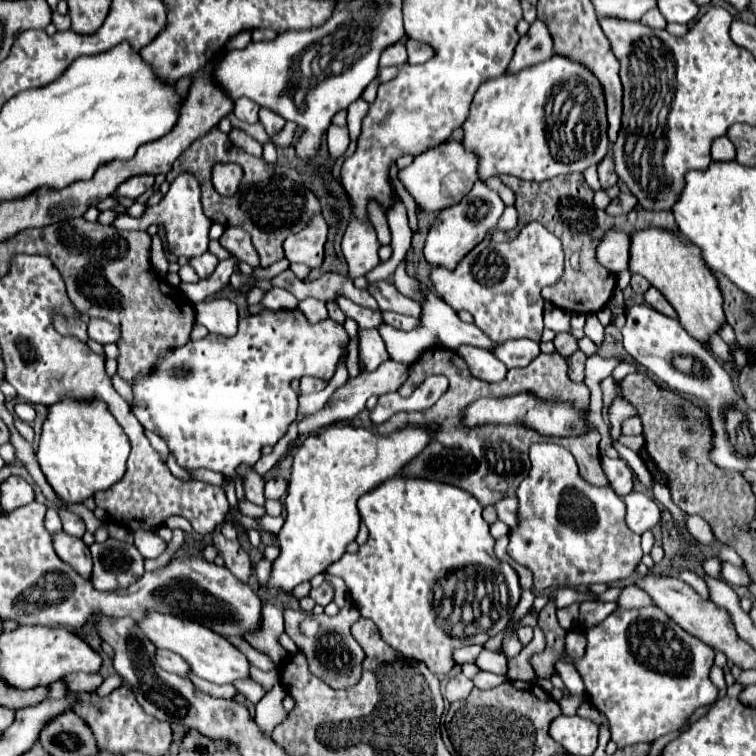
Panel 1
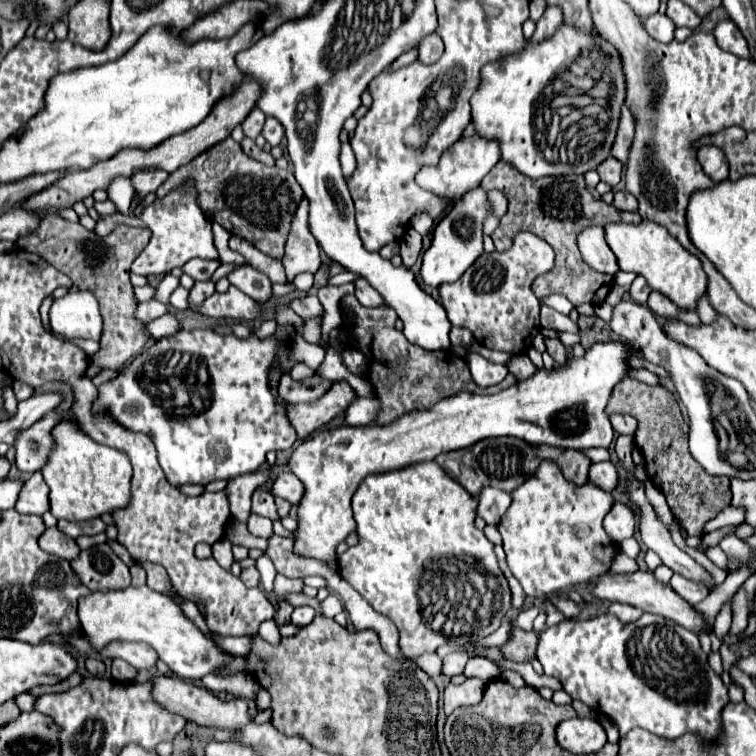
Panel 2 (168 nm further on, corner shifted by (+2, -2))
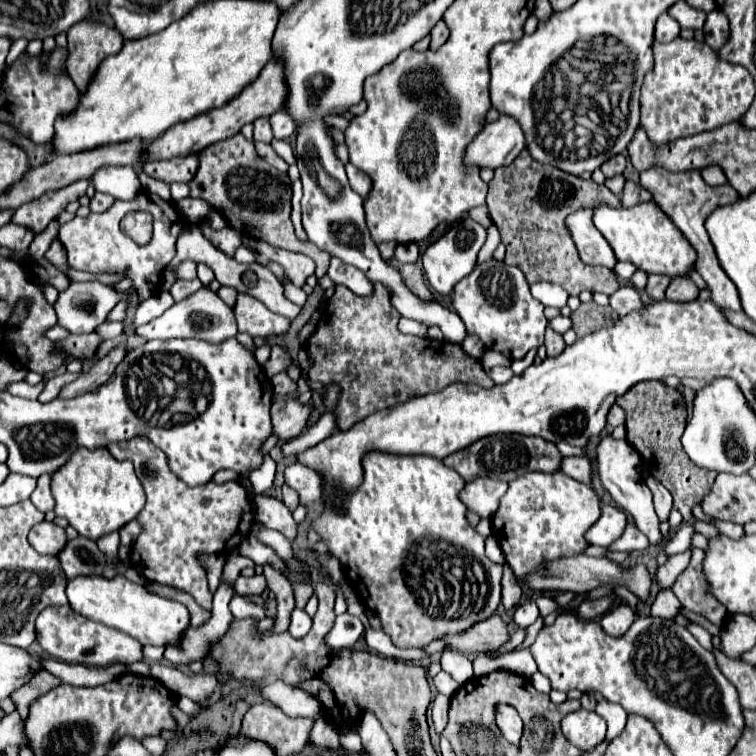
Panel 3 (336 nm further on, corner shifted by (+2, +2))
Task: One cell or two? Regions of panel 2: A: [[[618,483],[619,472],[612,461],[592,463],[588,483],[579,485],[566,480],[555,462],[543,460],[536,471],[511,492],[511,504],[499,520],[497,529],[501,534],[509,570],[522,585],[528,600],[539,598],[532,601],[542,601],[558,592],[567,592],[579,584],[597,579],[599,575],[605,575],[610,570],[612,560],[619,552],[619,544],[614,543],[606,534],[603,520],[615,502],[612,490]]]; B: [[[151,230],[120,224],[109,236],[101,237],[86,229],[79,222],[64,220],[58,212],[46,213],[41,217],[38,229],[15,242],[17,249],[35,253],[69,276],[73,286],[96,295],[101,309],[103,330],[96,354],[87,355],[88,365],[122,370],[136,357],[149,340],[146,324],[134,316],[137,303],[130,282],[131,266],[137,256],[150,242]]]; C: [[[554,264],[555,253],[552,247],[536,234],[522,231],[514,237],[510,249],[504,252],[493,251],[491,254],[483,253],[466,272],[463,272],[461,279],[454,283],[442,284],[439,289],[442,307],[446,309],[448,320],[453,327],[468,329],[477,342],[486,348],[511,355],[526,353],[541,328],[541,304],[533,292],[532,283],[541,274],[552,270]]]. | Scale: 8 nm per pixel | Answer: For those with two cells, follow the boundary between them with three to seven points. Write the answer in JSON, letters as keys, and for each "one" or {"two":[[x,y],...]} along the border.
{"A":{"two":[[588,483],[597,485],[611,493]]},"B":"one","C":"one"}

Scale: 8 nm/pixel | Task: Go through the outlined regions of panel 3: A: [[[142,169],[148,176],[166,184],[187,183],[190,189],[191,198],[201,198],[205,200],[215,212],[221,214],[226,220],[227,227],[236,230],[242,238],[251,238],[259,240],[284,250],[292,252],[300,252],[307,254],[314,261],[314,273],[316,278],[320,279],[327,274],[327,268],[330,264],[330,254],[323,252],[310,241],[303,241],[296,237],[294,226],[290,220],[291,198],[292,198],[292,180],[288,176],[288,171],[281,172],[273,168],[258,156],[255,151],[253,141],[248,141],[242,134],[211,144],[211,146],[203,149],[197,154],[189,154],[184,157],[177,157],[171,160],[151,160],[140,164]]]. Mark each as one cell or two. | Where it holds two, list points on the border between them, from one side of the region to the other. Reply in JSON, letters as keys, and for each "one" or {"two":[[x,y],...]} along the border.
{"A":{"two":[[197,155],[196,170],[187,183]]}}

